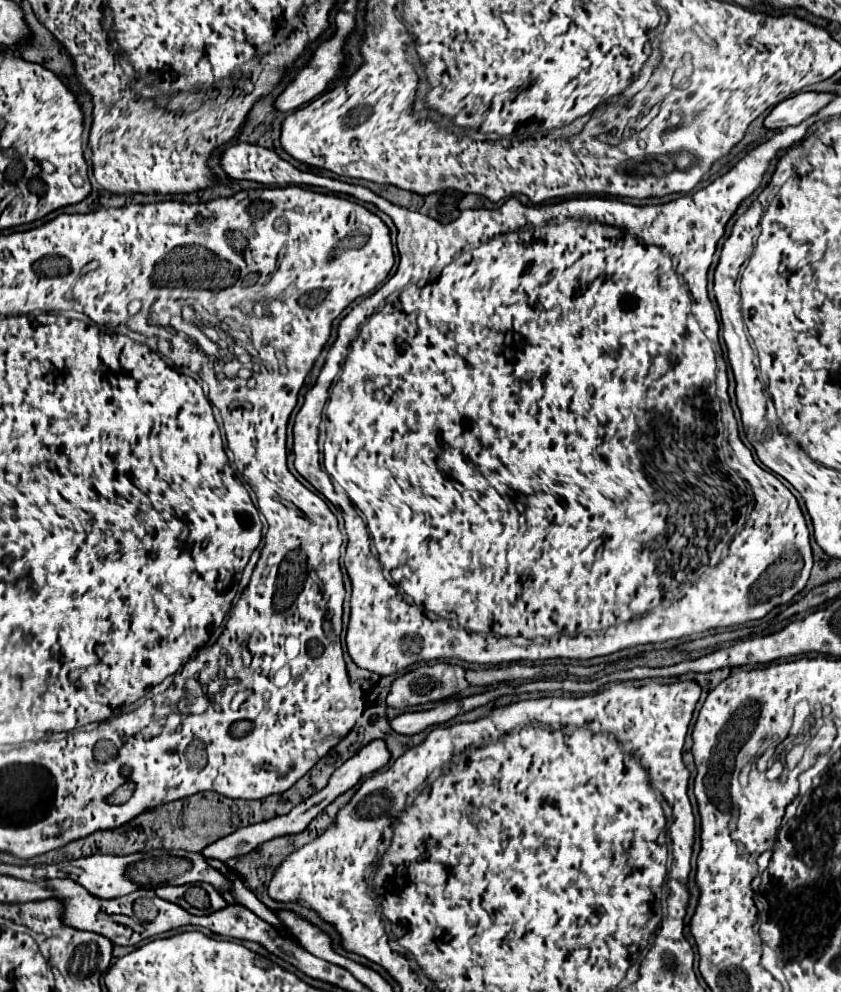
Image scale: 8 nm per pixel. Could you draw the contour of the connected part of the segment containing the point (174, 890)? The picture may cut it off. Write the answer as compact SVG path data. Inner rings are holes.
M206 883L178 885L178 887L160 885L160 887L156 887L156 895L160 899L166 899L170 903L184 907L192 915L212 913L214 909L222 909L222 905L226 903L224 897L212 885L206 885Z

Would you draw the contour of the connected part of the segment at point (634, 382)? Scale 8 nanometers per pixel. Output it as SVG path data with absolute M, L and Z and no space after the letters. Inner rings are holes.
M816 117L804 121L802 125L778 131L772 139L754 147L728 173L714 179L706 189L682 195L668 203L638 207L618 199L583 196L548 205L524 205L522 201L512 197L498 209L466 209L456 221L448 225L438 223L428 215L394 205L388 199L372 193L368 187L300 171L266 147L236 143L222 153L222 167L234 179L248 179L278 187L310 185L328 189L332 193L346 193L360 201L374 203L380 211L390 215L394 225L398 227L396 241L400 265L396 275L390 277L374 295L356 303L352 311L342 319L337 340L331 345L320 376L306 393L304 405L294 421L296 471L332 505L336 505L344 517L348 535L344 565L352 581L352 615L346 633L346 647L358 667L378 675L396 675L410 665L430 663L438 659L462 659L468 663L488 665L510 661L547 661L562 657L574 661L590 659L644 643L662 643L668 639L704 633L716 627L734 627L746 621L762 619L774 607L788 603L806 587L812 569L812 549L810 533L796 497L770 471L764 471L754 461L750 449L742 441L728 443L731 457L729 463L726 463L722 453L724 423L720 419L720 401L730 403L730 399L726 361L722 357L718 338L719 322L706 293L706 273L712 265L716 243L724 235L728 219L736 213L738 205L762 185L762 177L774 155L780 149L798 143L814 121ZM327 401L324 441L326 469L322 469L318 427ZM326 471L336 483L340 483L350 499L346 497L346 493L336 493L330 477L326 477ZM350 501L364 513L370 531L366 529L364 519L358 517L358 511L354 509L354 505L350 505ZM370 533L380 559L370 551ZM384 569L392 575L392 581L384 579ZM504 637L542 637L546 641L518 643L504 641Z

